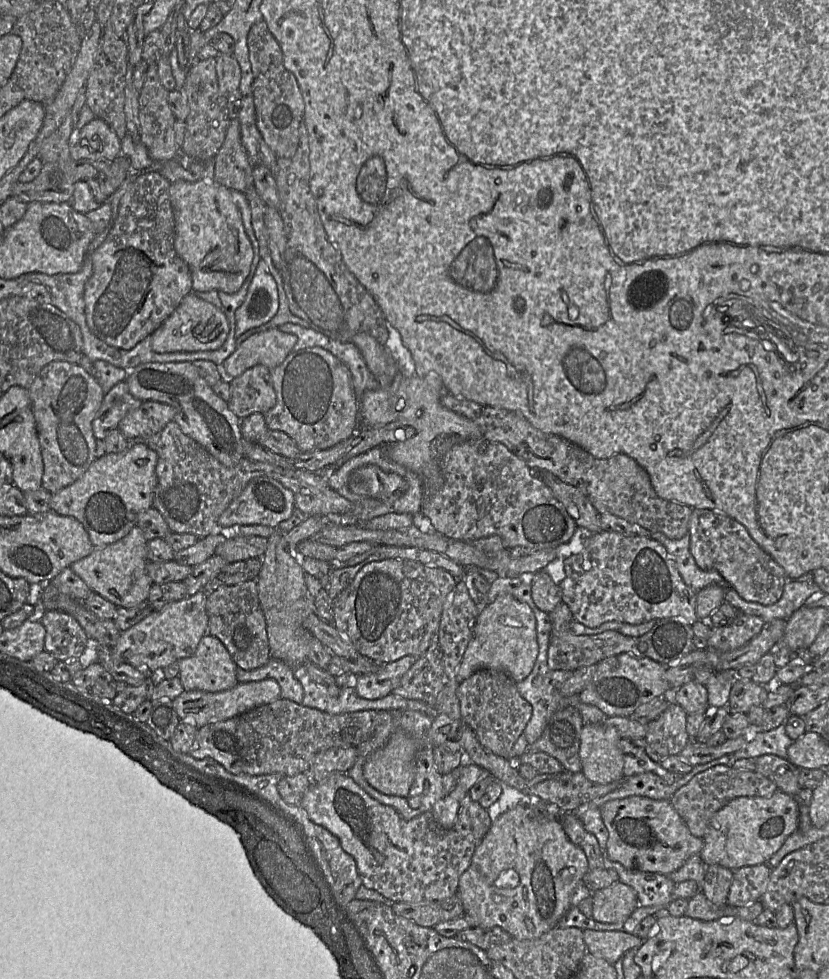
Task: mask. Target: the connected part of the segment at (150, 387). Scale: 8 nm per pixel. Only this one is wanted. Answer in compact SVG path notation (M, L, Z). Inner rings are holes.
M152 362L141 364L129 371L125 379L129 392L142 402L156 401L172 406L176 413L174 422L181 431L202 446L225 466L234 466L244 458L241 420L229 409L228 403L218 397L212 387L199 375L192 362Z

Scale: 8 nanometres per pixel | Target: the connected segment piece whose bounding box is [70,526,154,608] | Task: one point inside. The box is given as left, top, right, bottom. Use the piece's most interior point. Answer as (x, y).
(117, 572)

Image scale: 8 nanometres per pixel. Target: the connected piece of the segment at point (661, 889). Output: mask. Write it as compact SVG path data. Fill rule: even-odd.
M606 849L602 851L602 855L605 869L615 870L619 882L630 886L635 891L640 906L667 907L674 900L672 893L675 883L666 875L628 870L620 863L612 861Z

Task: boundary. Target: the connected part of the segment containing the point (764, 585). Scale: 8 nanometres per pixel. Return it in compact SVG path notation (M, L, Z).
M693 509L689 521L690 551L702 570L715 570L748 602L772 605L782 596L788 578L784 569L735 519L709 509Z

